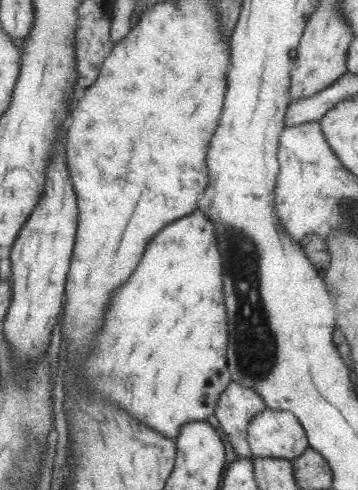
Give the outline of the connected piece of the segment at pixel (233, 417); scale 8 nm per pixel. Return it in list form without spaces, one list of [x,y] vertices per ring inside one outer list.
[[[234,381],[219,395],[214,416],[237,458],[253,456],[247,441],[247,424],[264,409],[265,404],[257,393]]]

